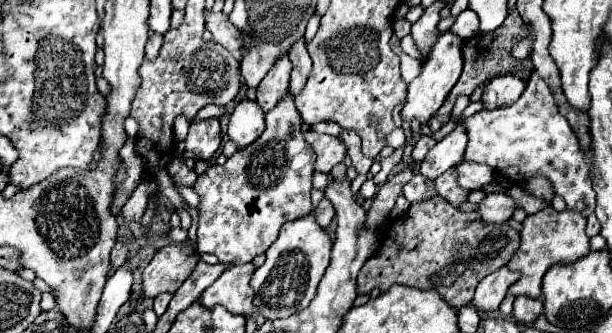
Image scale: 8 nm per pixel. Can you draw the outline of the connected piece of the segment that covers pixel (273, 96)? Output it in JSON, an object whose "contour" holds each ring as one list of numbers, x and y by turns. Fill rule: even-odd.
{"contour":[[281,55,271,71,265,75,265,79,257,87,257,103,261,109,267,113,275,107,275,103,281,101,281,95,289,89,289,73,291,73,291,63,287,55]]}

